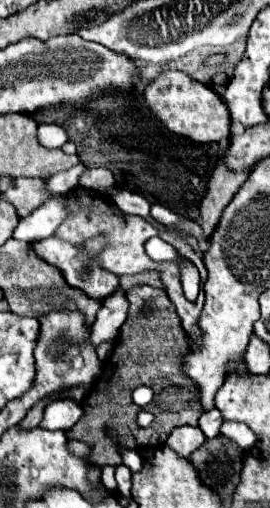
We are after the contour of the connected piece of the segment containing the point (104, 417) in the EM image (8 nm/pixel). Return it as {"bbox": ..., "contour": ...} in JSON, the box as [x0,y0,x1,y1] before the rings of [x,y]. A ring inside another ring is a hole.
{"bbox":[68,285,202,467],"contour":[[[136,285],[126,291],[126,299],[130,303],[128,309],[128,319],[120,329],[120,335],[114,343],[114,349],[110,357],[104,361],[104,373],[96,381],[94,389],[86,399],[82,401],[84,405],[84,415],[80,421],[68,431],[68,439],[78,439],[84,441],[92,447],[92,461],[100,467],[104,465],[120,465],[122,463],[122,447],[124,449],[146,449],[146,447],[160,447],[170,431],[180,425],[198,425],[198,417],[202,415],[202,407],[198,403],[198,389],[196,385],[182,373],[182,353],[188,351],[186,335],[180,323],[180,317],[174,309],[174,305],[168,301],[168,295],[164,289],[154,289],[148,285]],[[140,385],[148,385],[154,391],[154,399],[146,407],[138,407],[132,401],[132,391]],[[140,411],[150,411],[154,415],[154,421],[150,427],[138,427],[136,415]]]}

